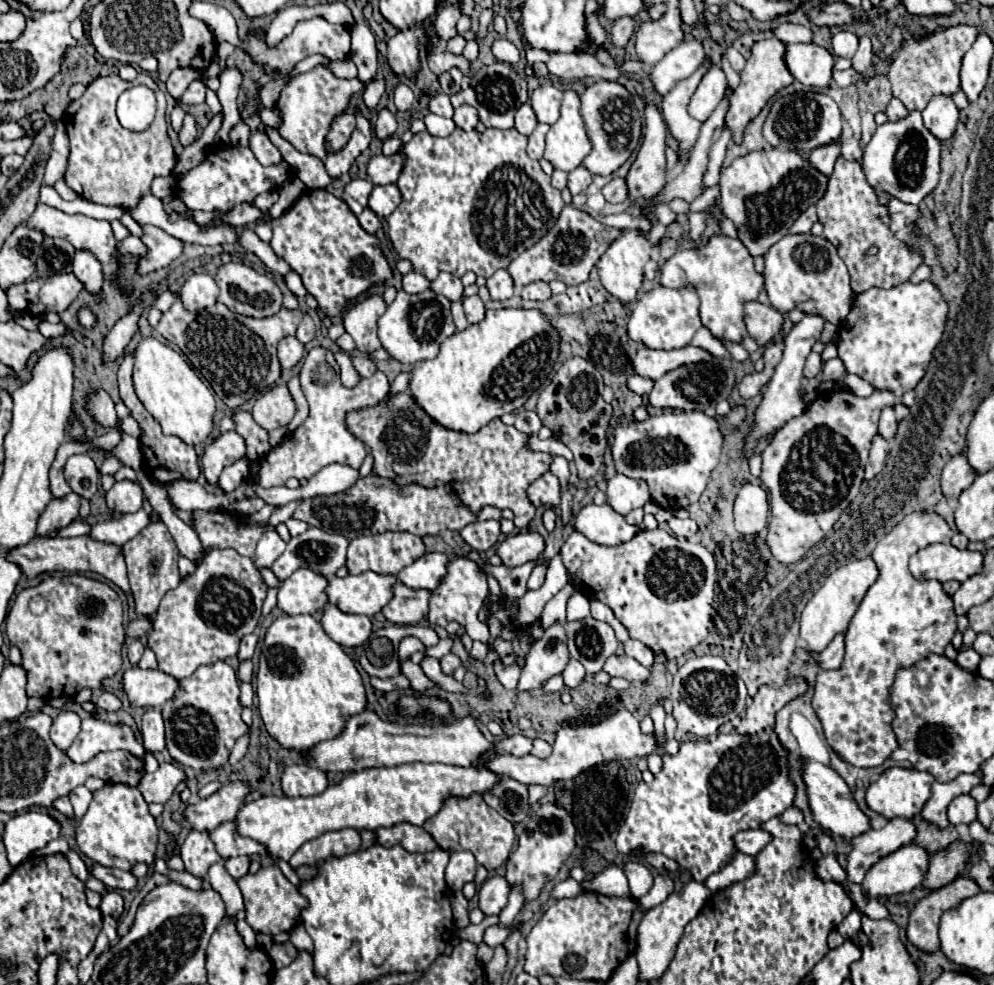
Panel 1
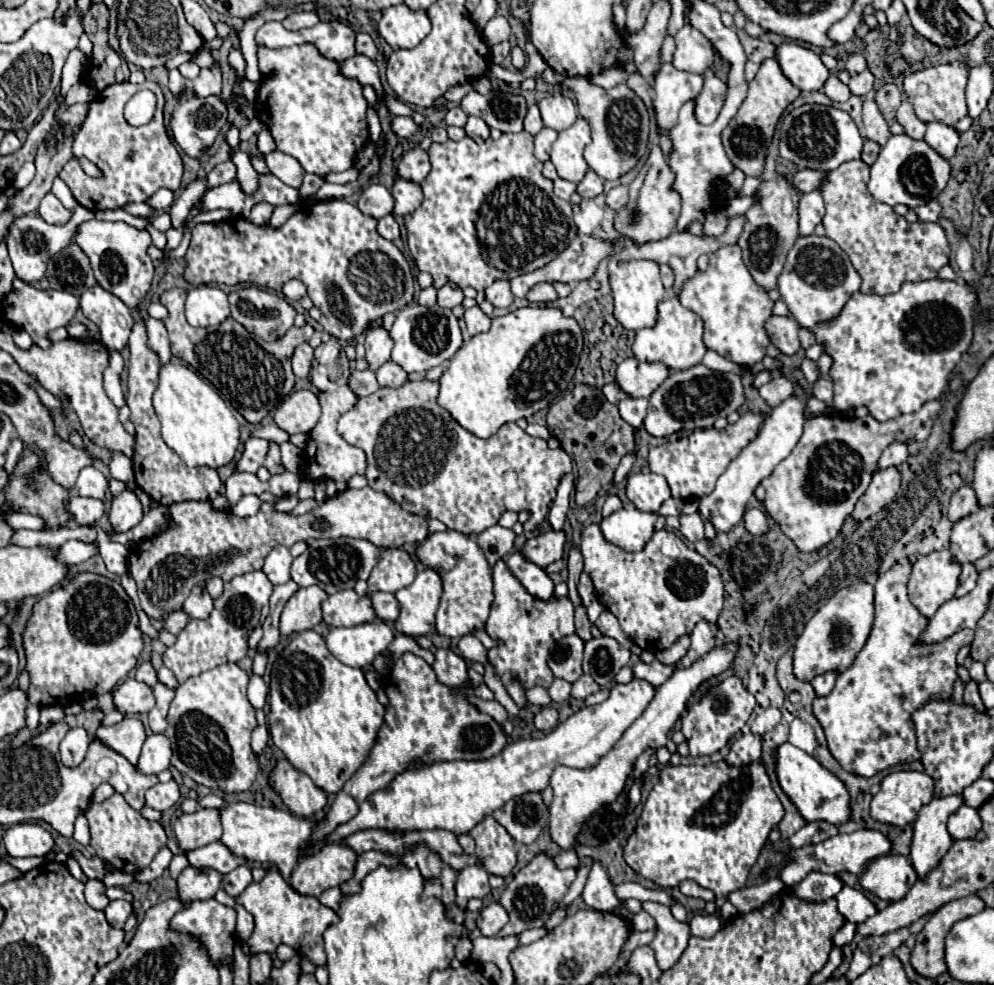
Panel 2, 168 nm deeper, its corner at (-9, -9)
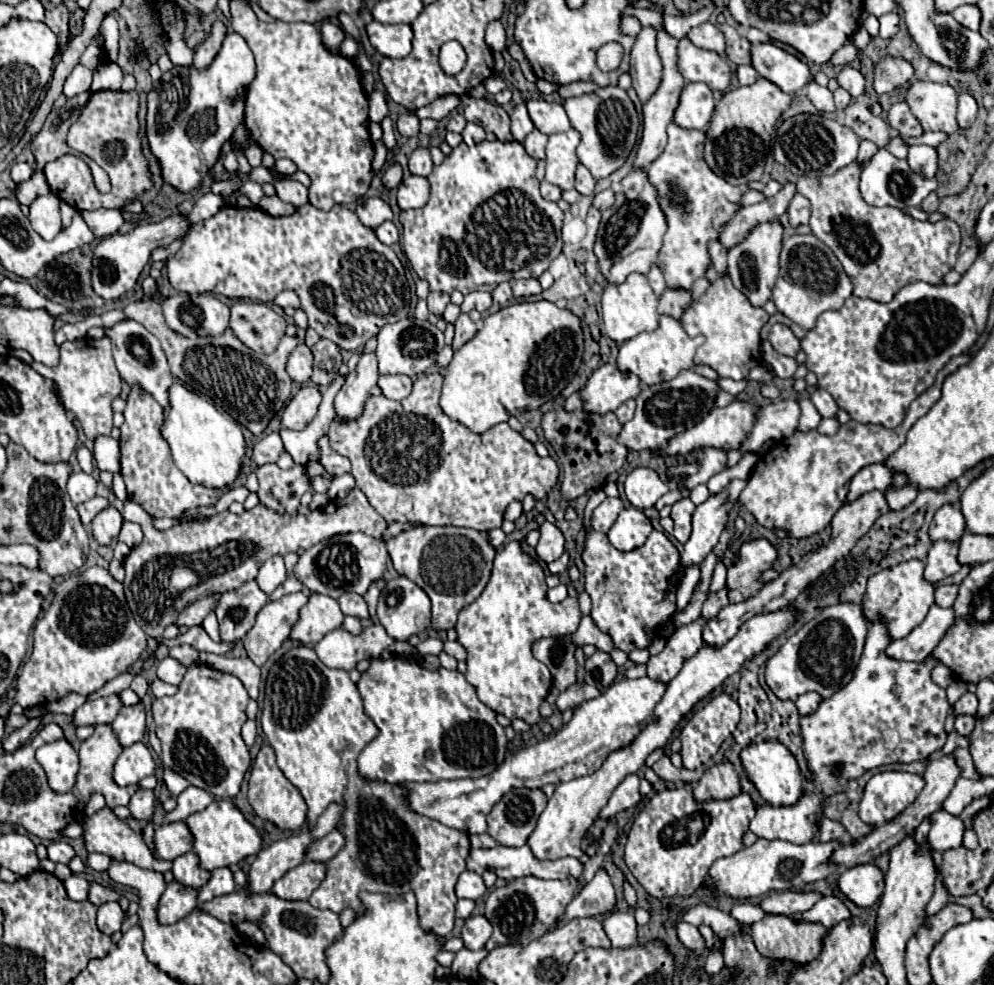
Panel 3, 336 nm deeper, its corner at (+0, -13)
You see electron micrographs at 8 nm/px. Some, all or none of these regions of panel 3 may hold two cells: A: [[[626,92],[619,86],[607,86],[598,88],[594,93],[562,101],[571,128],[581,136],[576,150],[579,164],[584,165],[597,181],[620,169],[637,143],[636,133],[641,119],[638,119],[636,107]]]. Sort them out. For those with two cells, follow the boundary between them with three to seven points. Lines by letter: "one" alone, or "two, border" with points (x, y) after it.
A: one

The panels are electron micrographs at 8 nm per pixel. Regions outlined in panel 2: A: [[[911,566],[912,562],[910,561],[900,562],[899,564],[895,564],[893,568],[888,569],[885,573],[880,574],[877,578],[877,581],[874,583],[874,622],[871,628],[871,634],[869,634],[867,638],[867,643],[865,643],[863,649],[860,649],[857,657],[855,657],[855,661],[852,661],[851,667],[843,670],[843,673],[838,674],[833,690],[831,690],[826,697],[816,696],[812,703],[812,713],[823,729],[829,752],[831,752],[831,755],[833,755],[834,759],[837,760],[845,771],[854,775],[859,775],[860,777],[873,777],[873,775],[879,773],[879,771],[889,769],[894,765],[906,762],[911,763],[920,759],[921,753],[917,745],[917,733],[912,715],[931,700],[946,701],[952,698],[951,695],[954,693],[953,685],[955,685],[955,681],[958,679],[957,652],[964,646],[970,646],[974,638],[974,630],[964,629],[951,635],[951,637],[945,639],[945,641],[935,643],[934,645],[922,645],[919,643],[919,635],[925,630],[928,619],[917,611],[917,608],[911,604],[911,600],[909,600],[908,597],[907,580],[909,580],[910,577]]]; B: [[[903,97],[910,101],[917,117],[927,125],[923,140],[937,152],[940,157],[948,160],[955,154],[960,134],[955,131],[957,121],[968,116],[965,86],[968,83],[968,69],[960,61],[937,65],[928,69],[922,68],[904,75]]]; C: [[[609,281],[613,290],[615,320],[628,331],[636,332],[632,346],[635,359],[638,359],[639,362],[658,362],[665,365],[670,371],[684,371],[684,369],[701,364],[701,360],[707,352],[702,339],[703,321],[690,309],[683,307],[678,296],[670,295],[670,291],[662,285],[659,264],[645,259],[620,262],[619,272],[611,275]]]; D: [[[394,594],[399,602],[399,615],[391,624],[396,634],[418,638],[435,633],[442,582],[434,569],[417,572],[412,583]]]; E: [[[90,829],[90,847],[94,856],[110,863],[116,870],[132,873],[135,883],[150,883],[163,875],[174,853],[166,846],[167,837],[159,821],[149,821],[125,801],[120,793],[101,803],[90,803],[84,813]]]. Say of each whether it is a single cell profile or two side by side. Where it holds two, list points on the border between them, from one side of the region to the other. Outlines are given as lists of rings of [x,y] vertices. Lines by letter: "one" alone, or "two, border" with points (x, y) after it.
A: one
B: two, border (926, 124), (931, 121), (938, 121), (953, 128)
C: two, border (669, 294), (657, 306), (657, 319), (655, 323), (649, 327), (640, 328), (636, 332)
D: one
E: two, border (166, 846), (163, 846), (144, 868), (133, 874)

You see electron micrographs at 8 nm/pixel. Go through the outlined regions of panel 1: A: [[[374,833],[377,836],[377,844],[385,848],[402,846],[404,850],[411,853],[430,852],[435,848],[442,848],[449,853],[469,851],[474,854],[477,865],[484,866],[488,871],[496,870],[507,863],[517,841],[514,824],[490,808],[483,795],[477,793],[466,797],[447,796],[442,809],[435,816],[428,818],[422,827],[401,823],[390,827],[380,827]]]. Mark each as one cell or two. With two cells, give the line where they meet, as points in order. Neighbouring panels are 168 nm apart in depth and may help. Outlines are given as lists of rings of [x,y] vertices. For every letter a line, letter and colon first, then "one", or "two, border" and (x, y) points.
A: two, border (420, 827), (431, 837), (439, 847)

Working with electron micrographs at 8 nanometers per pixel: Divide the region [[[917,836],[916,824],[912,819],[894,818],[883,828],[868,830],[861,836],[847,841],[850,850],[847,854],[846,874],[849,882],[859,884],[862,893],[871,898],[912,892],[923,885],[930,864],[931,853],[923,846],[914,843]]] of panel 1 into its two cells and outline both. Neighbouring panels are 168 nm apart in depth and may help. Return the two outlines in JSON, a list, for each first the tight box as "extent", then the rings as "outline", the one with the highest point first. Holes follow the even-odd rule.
[{"extent":[846,818,917,884],"outline":[[[894,818],[883,828],[868,830],[861,836],[847,841],[850,850],[847,854],[846,874],[849,882],[861,884],[868,870],[898,848],[913,844],[917,836],[916,824],[912,819]]]},{"extent":[860,843,931,898],"outline":[[[916,843],[898,848],[896,852],[878,860],[860,884],[862,893],[871,898],[912,892],[923,885],[930,864],[931,853]]]}]

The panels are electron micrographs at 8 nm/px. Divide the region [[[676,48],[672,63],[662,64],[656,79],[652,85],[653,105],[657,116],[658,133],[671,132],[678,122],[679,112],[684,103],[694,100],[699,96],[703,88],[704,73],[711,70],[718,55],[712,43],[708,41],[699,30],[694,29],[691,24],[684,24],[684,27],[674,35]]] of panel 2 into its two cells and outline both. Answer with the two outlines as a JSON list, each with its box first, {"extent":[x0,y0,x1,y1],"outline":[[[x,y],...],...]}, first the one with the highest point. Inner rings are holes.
[{"extent":[672,24,718,73],"outline":[[[684,24],[684,27],[674,35],[676,48],[673,55],[672,65],[676,69],[690,73],[704,73],[711,70],[718,55],[712,43],[708,41],[699,30],[694,29],[691,24]]]},{"extent":[652,63,704,133],"outline":[[[672,63],[662,64],[652,85],[653,105],[658,133],[671,132],[678,122],[684,103],[694,100],[703,88],[704,76],[676,69]]]}]

